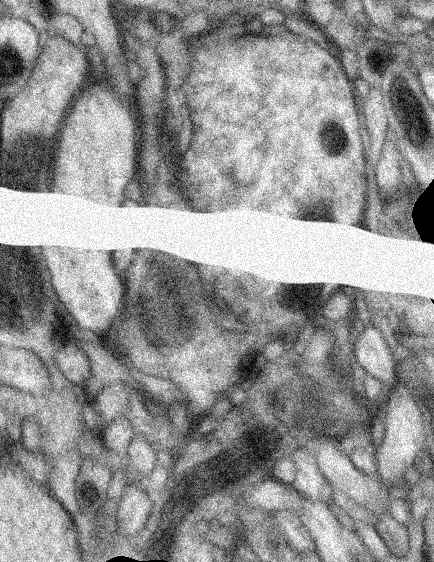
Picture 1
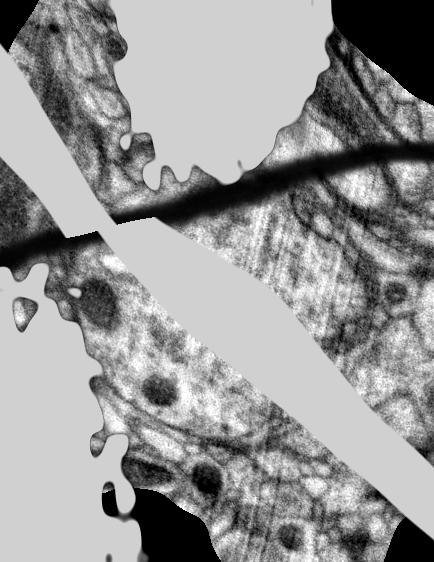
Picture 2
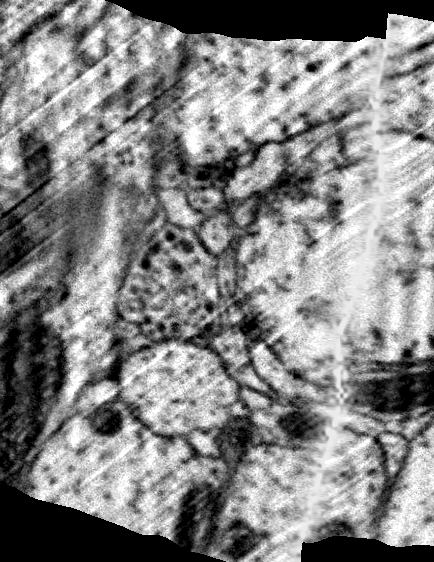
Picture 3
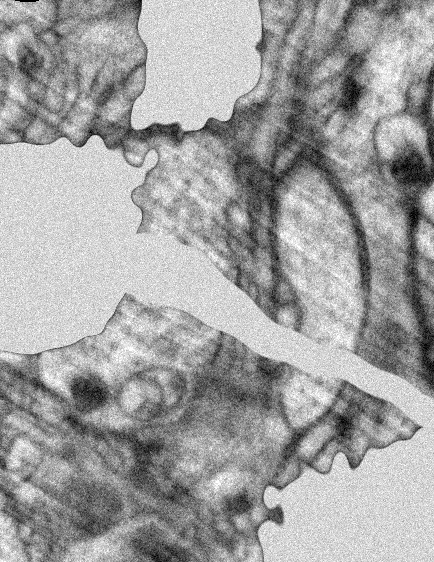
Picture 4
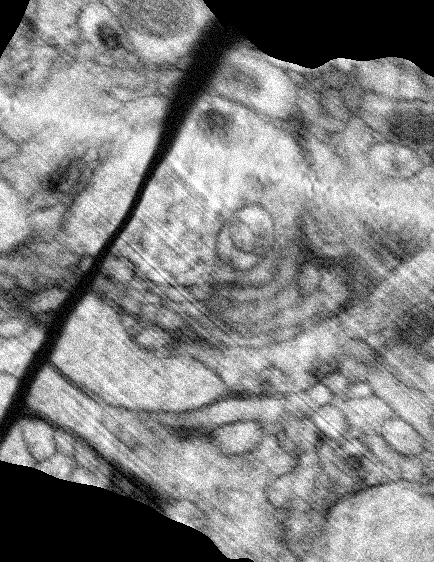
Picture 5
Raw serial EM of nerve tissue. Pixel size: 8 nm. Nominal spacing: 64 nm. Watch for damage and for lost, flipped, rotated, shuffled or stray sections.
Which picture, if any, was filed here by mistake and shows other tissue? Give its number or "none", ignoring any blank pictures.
3

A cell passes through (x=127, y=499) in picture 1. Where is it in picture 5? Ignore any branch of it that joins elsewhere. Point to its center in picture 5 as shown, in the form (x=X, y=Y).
(x=401, y=437)

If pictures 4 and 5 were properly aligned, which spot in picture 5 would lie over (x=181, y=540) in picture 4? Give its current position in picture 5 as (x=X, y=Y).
(x=383, y=333)

